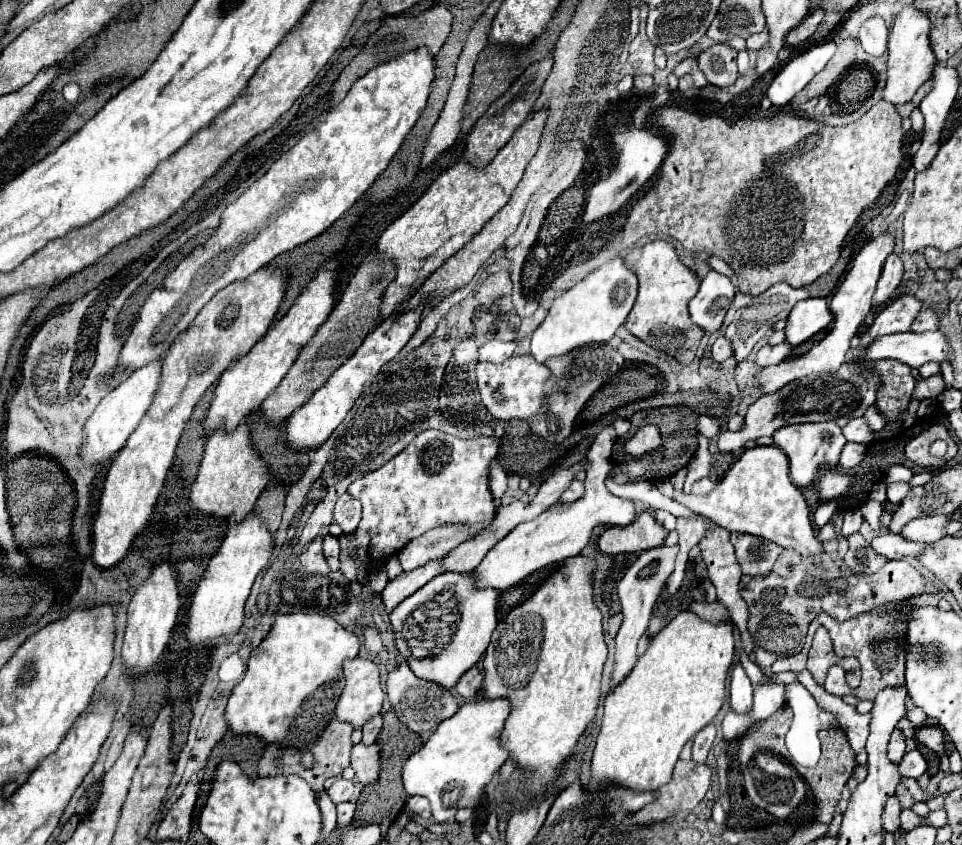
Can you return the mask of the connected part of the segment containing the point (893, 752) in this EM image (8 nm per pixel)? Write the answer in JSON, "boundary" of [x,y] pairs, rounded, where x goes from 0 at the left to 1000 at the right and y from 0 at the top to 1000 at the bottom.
{"boundary":[[[929,863],[927,875],[925,875],[925,879],[923,879],[923,898],[925,898],[927,903],[936,903],[938,893],[942,891],[940,884],[942,884],[942,882],[940,882],[940,870],[938,870],[933,863]]]}

